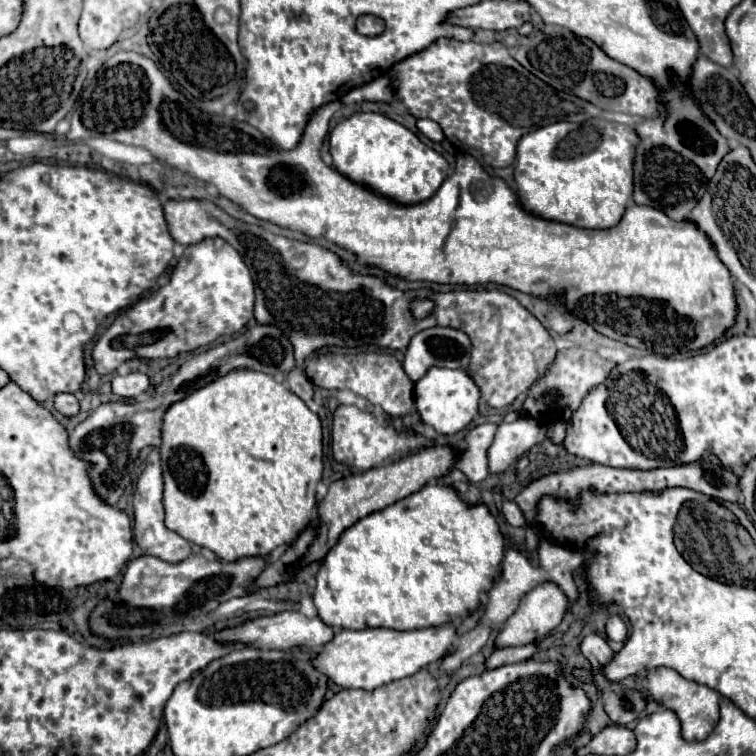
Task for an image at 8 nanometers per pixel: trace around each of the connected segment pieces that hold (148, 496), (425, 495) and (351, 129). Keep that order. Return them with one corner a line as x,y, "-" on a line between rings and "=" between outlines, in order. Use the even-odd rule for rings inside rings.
153,448
145,460
145,470
137,480
137,490
133,496
133,508
135,508
133,536
135,536
135,542
143,554
151,554
151,556
157,556
157,558
161,558
165,562
173,562
173,564
189,558
191,544
185,538
181,538
179,534
167,530
163,524
163,518
165,518
165,512
163,512
163,474
161,474
161,456
159,456
157,448
=
427,484
419,492
349,526
329,550
317,572
313,602
321,620
335,628
417,630
455,624
481,606
481,594
493,588
505,556
505,538
485,504
467,504
451,486
=
361,112
339,122
329,136
329,152
333,166
341,174
353,182
371,186
399,204
427,200
449,176
449,164
439,152
423,144
405,126
375,112

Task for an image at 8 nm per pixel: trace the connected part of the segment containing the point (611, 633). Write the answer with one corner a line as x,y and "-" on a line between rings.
611,616
611,618
607,620
607,636
609,636
611,640
617,640
617,642
625,640
625,636
627,636
627,626
625,626
625,622
623,622
619,616

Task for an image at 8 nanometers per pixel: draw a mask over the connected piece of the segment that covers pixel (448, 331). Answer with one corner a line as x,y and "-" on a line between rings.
435,326
413,336
405,352
403,368
407,376
413,382
417,382
433,366
465,370
469,362
471,362
469,336
455,328

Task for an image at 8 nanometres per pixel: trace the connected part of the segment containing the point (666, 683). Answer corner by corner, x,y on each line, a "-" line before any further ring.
655,668
655,670
649,670
647,682
649,682
649,694
651,694
651,698
657,700
659,704
663,704
665,708
673,710
679,716
681,726
683,726
681,734
683,734
685,740
701,740
717,724
719,694
713,688
697,684
697,682
691,682
691,680
685,680
673,668

